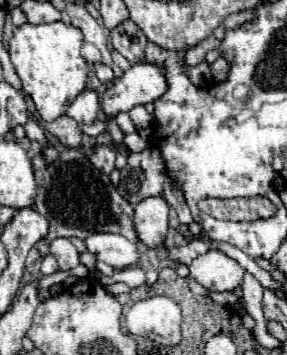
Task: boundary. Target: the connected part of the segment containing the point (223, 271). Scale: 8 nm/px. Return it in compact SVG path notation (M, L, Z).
M210 249L194 259L188 267L190 277L204 285L208 291L234 291L242 283L244 269L224 253Z

